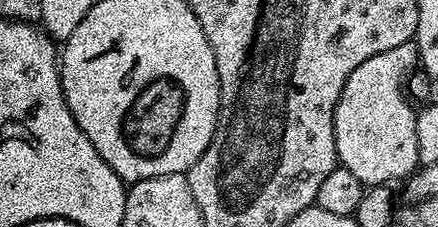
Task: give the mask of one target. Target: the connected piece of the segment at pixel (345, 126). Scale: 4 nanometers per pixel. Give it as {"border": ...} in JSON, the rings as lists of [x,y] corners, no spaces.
{"border":[[[414,40],[406,41],[405,43],[401,43],[401,47],[389,47],[389,51],[381,51],[381,55],[373,55],[373,59],[365,59],[365,63],[361,63],[361,67],[357,67],[352,71],[345,83],[345,87],[341,91],[341,99],[337,101],[337,107],[335,108],[335,146],[337,147],[337,155],[339,156],[339,165],[342,168],[353,171],[353,175],[357,175],[357,179],[361,179],[364,186],[387,185],[399,180],[399,182],[402,182],[404,179],[410,177],[419,165],[417,123],[415,122],[417,109],[411,97],[408,96],[408,90],[405,88],[408,84],[408,77],[416,72],[419,64],[420,59],[417,45]]]}

